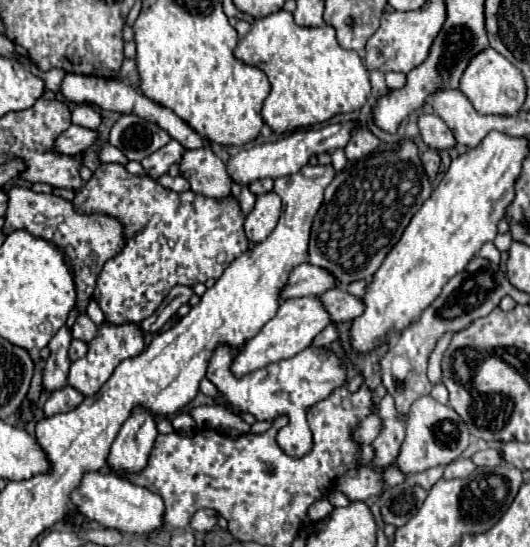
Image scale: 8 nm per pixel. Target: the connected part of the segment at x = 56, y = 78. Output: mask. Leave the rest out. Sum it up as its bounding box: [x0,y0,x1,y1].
[29,64,65,93]

